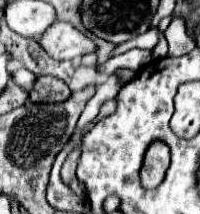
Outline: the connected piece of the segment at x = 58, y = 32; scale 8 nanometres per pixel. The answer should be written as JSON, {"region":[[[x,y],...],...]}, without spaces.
{"region":[[[55,21],[37,41],[45,53],[57,61],[65,61],[65,59],[75,59],[81,57],[85,53],[93,53],[95,51],[95,43],[85,37],[81,31],[77,31],[73,25],[63,23],[63,21]]]}

